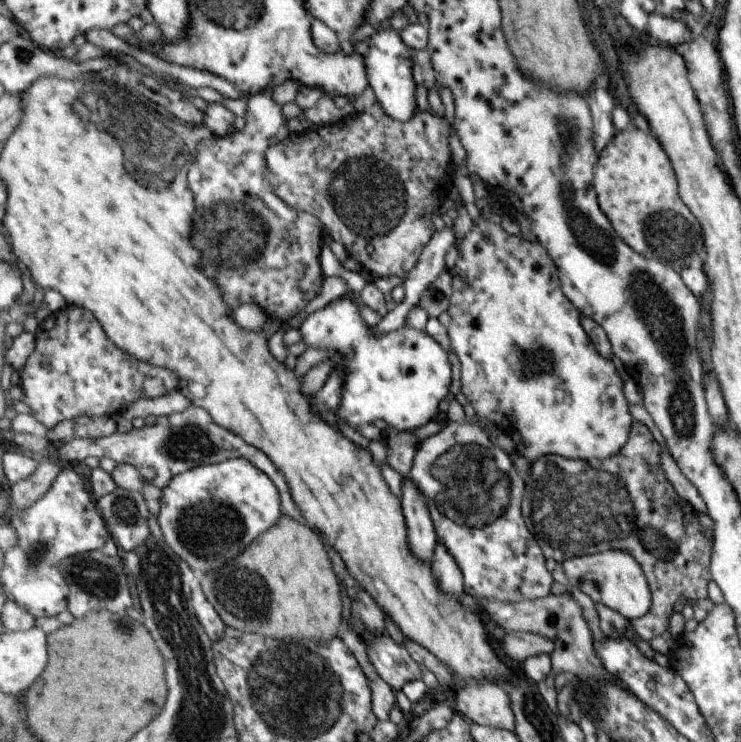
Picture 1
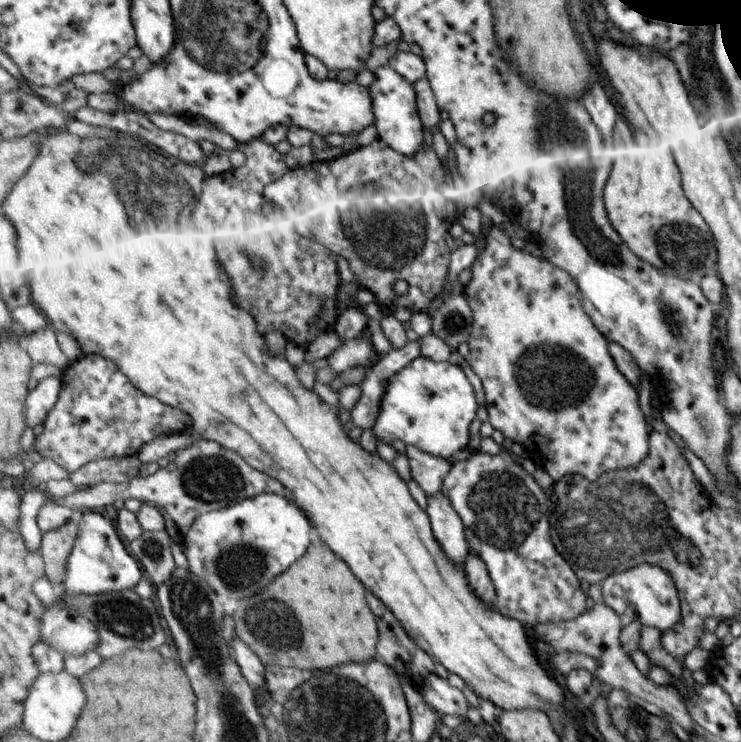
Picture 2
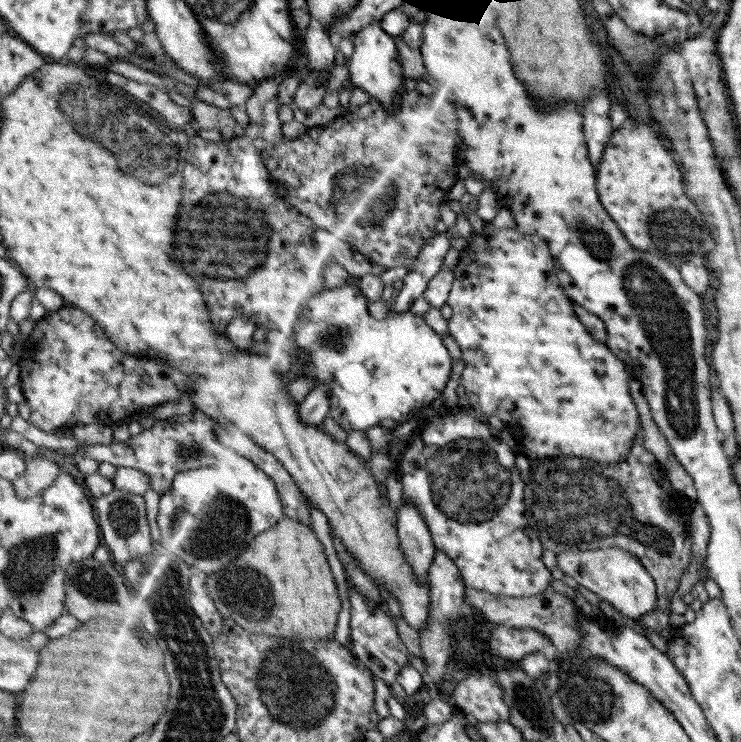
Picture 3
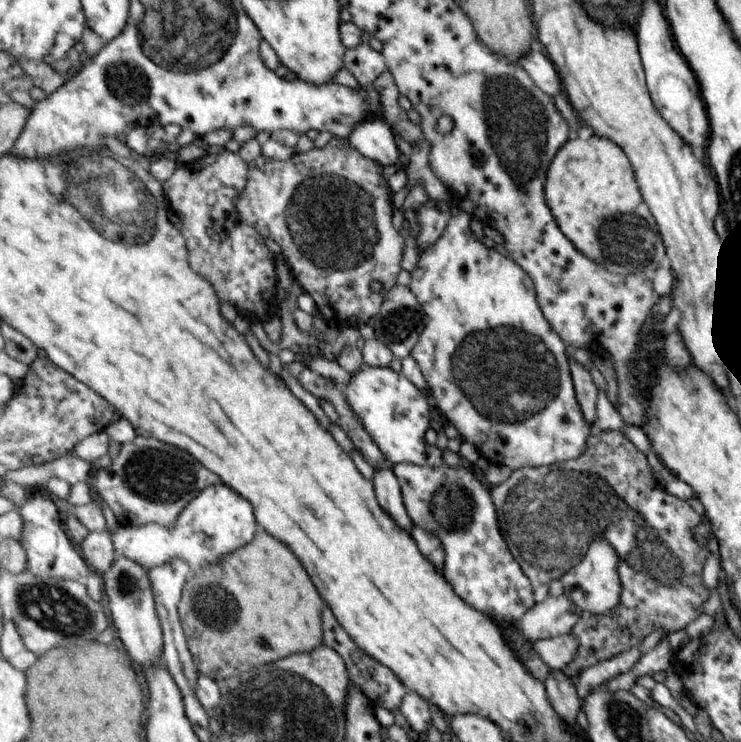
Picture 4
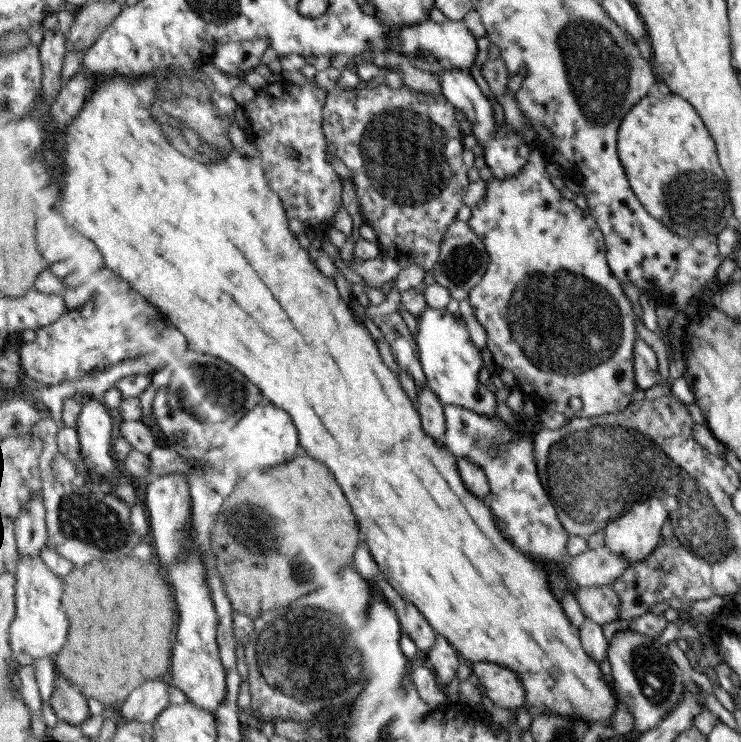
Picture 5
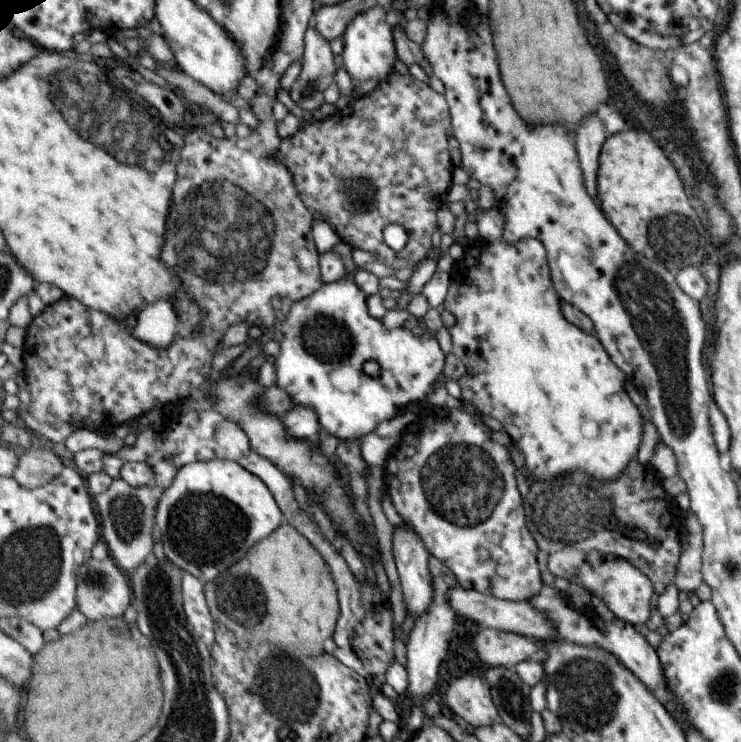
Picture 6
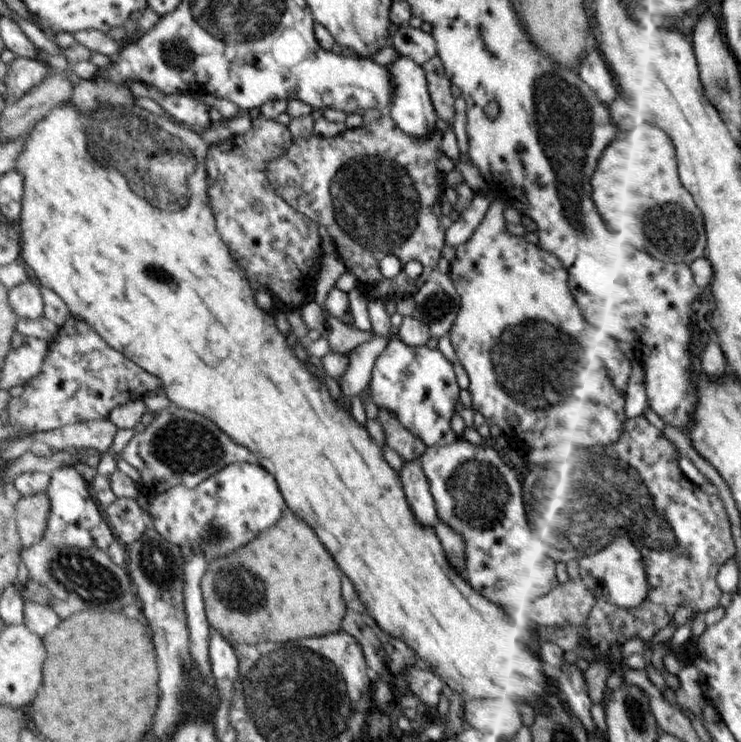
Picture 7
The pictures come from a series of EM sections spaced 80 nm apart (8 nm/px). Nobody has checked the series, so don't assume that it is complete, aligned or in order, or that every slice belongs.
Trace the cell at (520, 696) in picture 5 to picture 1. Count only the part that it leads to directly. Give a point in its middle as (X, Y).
(487, 705)

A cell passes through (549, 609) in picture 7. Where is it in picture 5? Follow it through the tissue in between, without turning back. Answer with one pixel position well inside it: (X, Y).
(601, 567)

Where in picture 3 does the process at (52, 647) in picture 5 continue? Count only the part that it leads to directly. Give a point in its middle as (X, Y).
(11, 665)

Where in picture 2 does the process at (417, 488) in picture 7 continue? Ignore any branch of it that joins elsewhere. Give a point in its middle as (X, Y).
(450, 528)

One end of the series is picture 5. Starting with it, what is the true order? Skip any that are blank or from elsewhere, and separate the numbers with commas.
5, 4, 7, 2, 1, 3, 6

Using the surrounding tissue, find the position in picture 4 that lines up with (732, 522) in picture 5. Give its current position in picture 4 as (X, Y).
(695, 557)

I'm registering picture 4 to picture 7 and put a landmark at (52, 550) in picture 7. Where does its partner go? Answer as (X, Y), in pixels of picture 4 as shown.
(28, 586)

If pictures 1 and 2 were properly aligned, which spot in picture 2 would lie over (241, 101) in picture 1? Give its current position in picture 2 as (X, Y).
(236, 138)

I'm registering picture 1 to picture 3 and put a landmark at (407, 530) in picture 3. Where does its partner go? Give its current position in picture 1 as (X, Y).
(405, 534)

